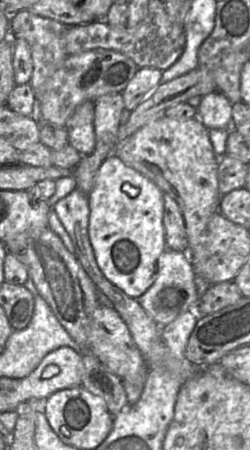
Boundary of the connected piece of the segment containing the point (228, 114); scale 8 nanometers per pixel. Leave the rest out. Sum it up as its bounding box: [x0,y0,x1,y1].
[197,92,232,129]

